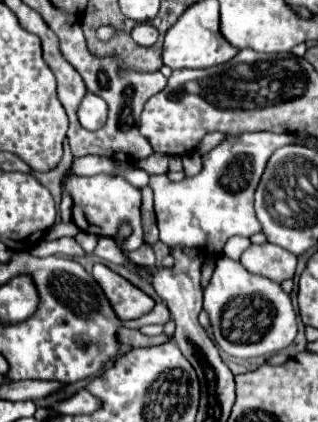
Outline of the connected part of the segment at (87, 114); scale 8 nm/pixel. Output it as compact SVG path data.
M87 92L85 98L79 104L77 116L79 116L79 122L81 122L83 128L99 130L105 124L105 120L107 120L107 104L97 94Z

